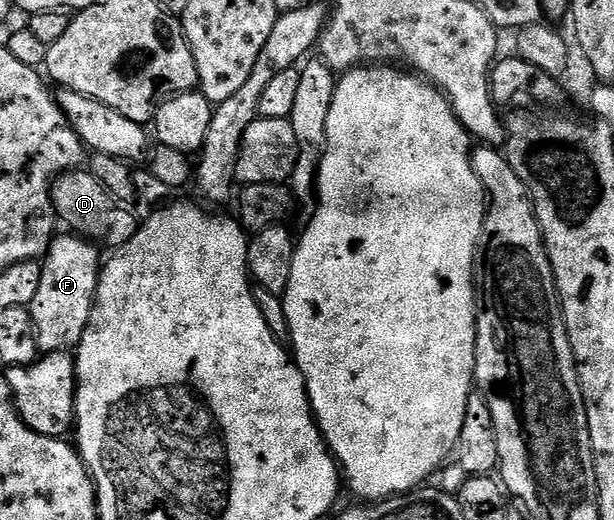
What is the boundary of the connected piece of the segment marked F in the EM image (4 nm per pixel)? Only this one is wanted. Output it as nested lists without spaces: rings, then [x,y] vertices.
[[[77,234],[62,235],[55,235],[41,261],[40,287],[36,290],[36,298],[32,298],[28,305],[36,326],[39,349],[46,354],[77,349],[92,318],[94,299],[104,267],[103,253],[95,243]]]

